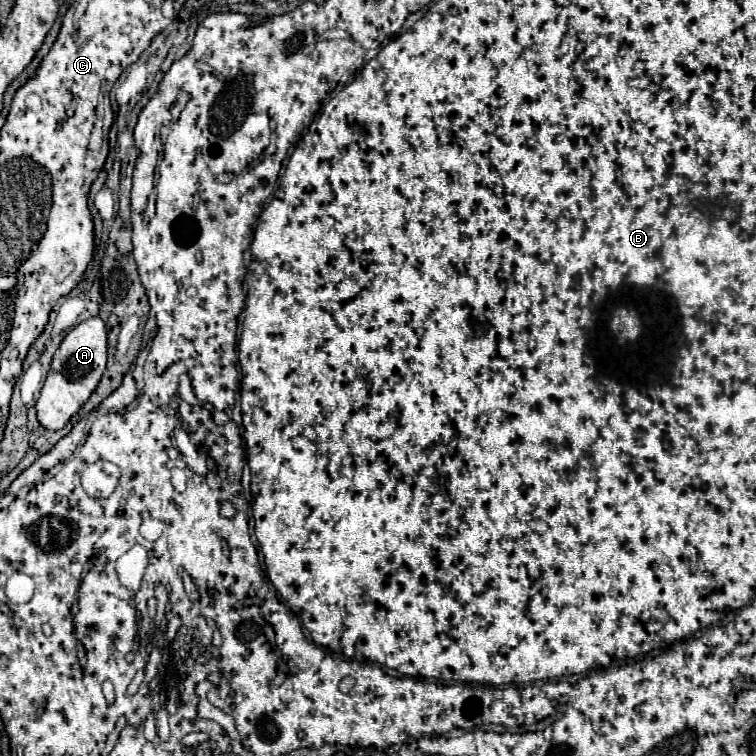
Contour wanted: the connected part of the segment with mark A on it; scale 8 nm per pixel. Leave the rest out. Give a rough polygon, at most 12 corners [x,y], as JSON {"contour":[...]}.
{"contour":[[100,318],[74,326],[52,358],[36,402],[60,430],[106,368]]}

